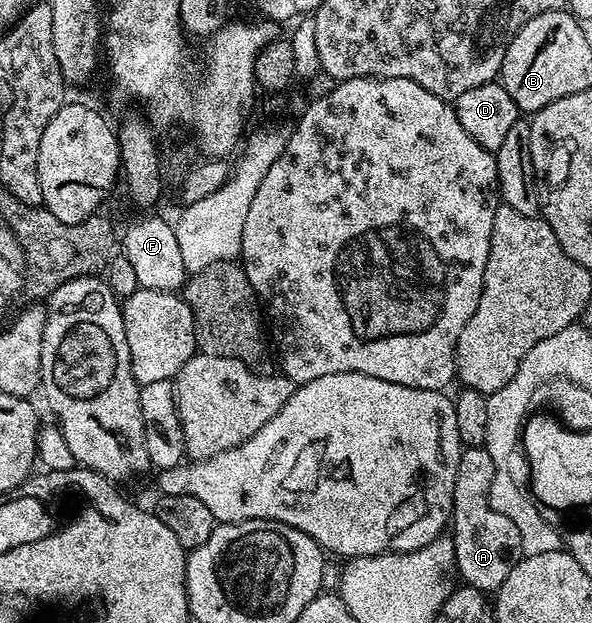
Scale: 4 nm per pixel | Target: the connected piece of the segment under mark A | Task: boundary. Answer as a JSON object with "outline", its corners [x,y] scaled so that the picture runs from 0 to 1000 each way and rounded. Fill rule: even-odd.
{"outline":[[[789,716],[782,721],[777,745],[770,745],[770,783],[764,790],[767,915],[785,939],[816,950],[840,950],[845,937],[858,931],[858,918],[865,918],[865,912],[872,912],[875,900],[885,894],[872,841],[845,828],[845,822],[828,812],[836,764],[838,745],[831,745],[831,732],[824,732],[819,716]]]}

